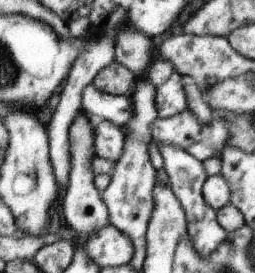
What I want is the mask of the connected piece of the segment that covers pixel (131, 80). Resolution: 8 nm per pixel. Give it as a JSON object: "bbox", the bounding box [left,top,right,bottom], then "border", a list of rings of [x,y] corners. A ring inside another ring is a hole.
{"bbox":[93,60,136,98],"border":[[[116,60],[101,70],[93,84],[101,92],[111,95],[125,95],[131,98],[136,87],[136,76],[128,66]]]}

